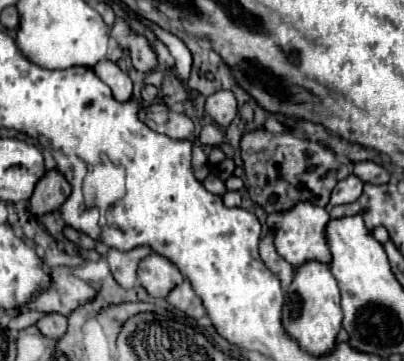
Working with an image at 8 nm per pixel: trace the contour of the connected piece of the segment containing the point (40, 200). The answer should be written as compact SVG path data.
M49 170L37 184L29 200L29 210L35 216L45 216L49 212L59 210L69 196L71 196L71 184L63 178L59 170Z

